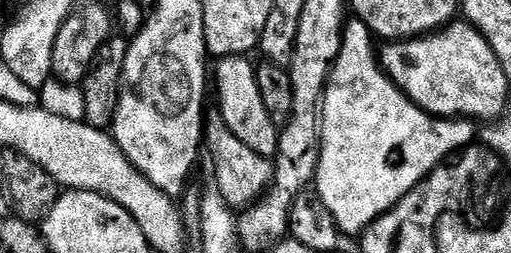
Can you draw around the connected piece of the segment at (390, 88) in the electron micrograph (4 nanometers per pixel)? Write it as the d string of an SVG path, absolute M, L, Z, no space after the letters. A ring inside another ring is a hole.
M352 18L344 25L344 41L340 47L338 58L332 64L332 72L328 76L328 84L324 87L324 99L322 107L319 109L320 114L320 165L316 168L316 178L314 181L314 190L326 202L326 210L334 214L334 222L340 227L341 233L345 237L359 237L365 229L369 228L379 216L384 212L389 212L397 202L405 196L408 191L421 180L425 180L440 164L445 163L453 154L469 147L477 135L477 125L468 118L437 118L429 116L412 100L408 99L394 81L386 75L380 66L377 49L372 49L374 37L372 31L362 23L362 21Z

